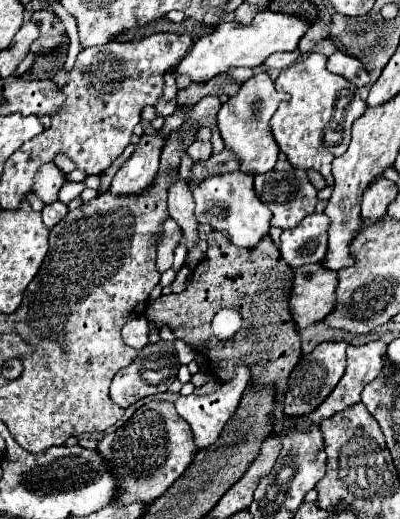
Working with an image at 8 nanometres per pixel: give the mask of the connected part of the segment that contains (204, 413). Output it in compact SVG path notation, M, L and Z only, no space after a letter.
M240 365L238 371L236 371L236 375L234 375L234 379L230 383L224 383L220 391L216 391L212 395L202 395L202 397L198 397L198 395L188 395L188 397L182 397L180 395L178 397L178 401L174 403L176 405L176 411L190 425L198 449L204 449L204 447L212 445L218 439L224 423L232 417L234 407L238 405L238 401L242 397L242 391L248 385L248 379L250 379L248 367L246 365Z

